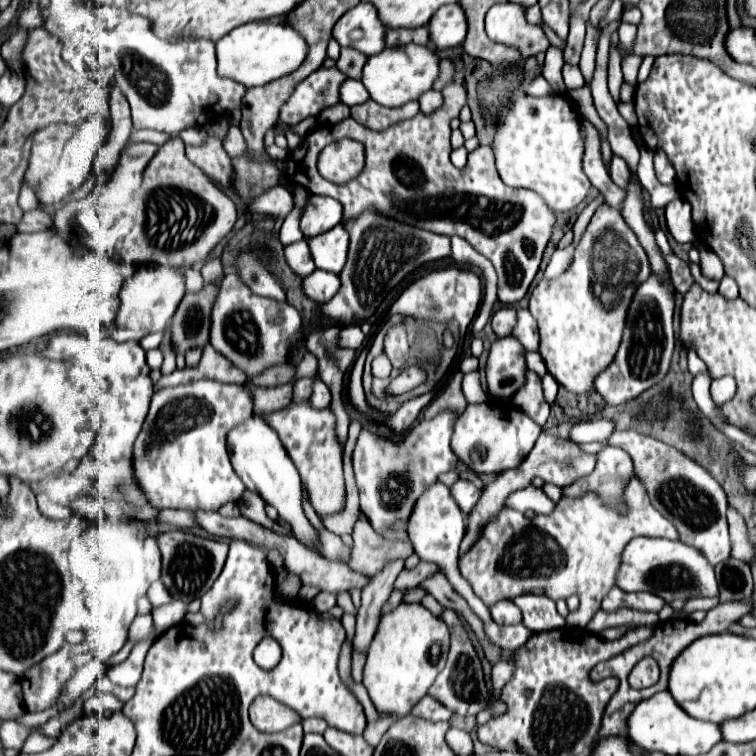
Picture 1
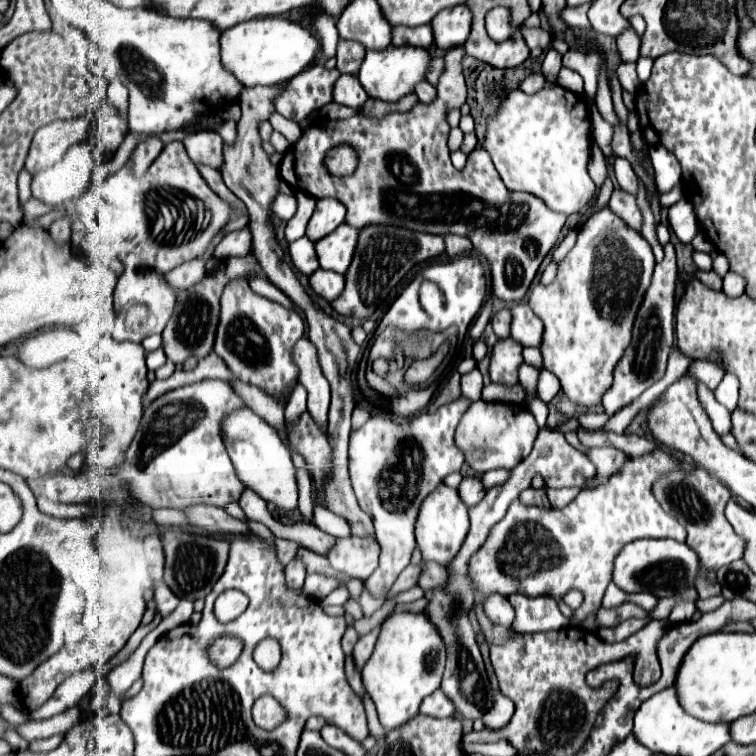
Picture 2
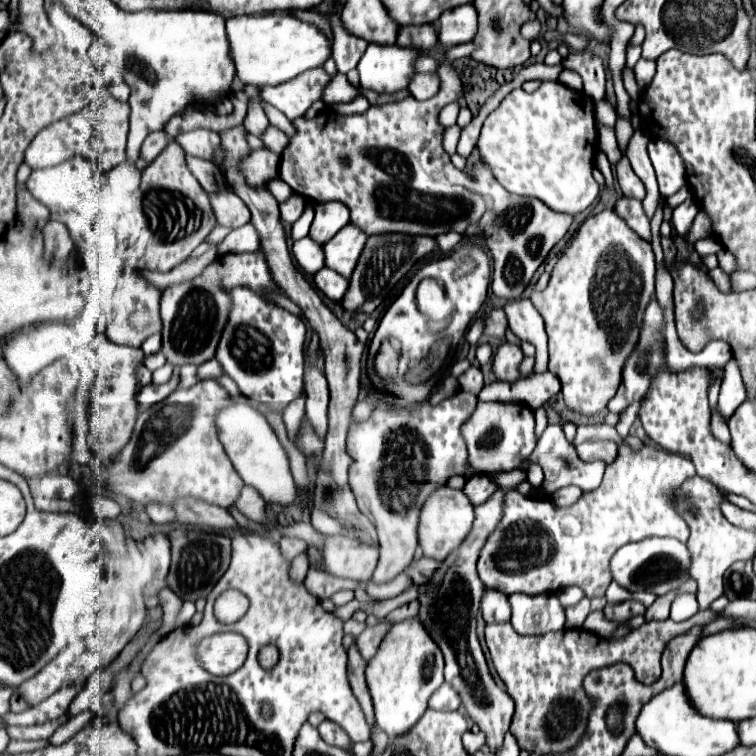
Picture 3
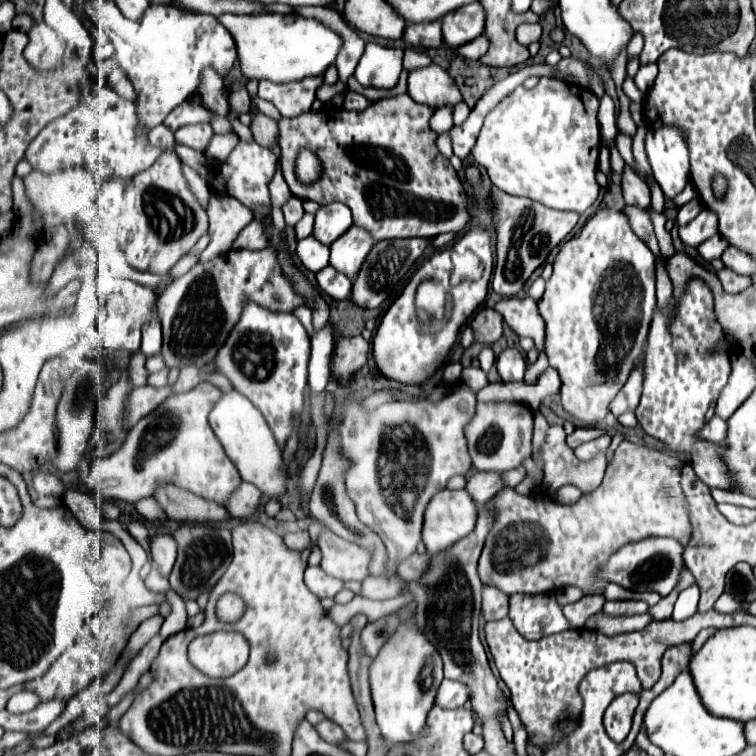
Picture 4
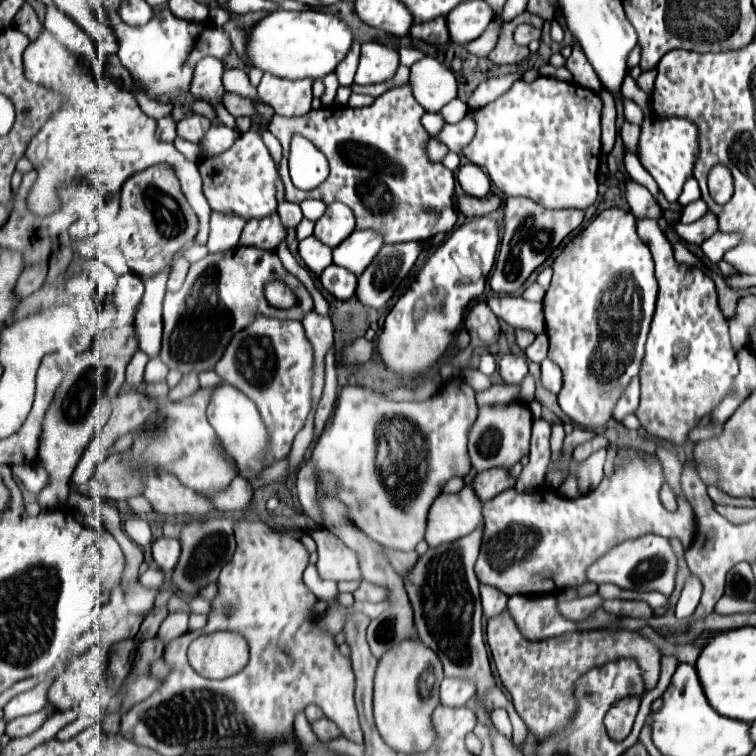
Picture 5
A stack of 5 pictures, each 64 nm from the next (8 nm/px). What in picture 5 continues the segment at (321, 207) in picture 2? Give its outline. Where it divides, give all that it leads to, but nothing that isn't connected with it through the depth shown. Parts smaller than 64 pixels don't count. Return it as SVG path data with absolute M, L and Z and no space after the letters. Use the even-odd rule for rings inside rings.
M336 202L336 204L330 204L324 212L324 216L316 222L316 228L314 228L314 236L330 246L330 248L336 248L340 242L344 242L352 232L356 230L356 220L350 212L348 206Z

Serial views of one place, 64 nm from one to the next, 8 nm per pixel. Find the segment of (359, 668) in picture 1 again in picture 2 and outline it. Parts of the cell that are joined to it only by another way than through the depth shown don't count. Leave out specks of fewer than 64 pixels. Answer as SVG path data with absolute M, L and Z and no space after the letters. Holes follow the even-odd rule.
M374 628L370 630L368 634L360 636L356 646L354 646L354 660L356 660L356 668L363 668L364 662L370 658L374 646L376 646L376 640L378 640L378 634L380 634L380 628Z

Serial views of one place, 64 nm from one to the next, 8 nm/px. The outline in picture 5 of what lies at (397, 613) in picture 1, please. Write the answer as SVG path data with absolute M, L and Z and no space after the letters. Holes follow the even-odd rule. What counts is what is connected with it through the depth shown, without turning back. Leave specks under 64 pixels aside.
M408 640L408 644L396 644L396 648L388 650L378 662L376 680L374 680L376 728L378 728L380 736L384 738L384 742L394 752L402 752L402 754L424 754L432 748L432 744L436 740L436 730L432 724L432 712L440 704L440 682L444 678L442 664L440 664L438 656L430 648L420 644L420 640L416 640L416 642L418 644L412 644L412 640Z

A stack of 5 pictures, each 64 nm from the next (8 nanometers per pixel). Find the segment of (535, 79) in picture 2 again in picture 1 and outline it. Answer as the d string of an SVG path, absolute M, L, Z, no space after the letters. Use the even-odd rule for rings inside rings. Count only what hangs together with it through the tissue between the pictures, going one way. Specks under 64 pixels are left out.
M538 74L538 76L530 82L530 86L528 86L526 92L528 92L530 96L546 96L546 94L552 92L552 88L550 88L550 84L544 80L544 76Z

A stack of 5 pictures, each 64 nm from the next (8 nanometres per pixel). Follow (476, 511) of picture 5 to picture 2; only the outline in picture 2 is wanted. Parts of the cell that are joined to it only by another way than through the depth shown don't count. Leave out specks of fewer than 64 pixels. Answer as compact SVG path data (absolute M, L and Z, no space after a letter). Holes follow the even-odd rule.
M440 484L440 488L436 488L436 492L432 492L432 496L428 496L428 500L424 500L424 504L420 506L420 516L416 524L416 544L422 552L422 558L448 564L448 560L452 560L452 556L456 556L456 552L460 550L460 544L464 542L468 530L468 506L462 502L456 488Z

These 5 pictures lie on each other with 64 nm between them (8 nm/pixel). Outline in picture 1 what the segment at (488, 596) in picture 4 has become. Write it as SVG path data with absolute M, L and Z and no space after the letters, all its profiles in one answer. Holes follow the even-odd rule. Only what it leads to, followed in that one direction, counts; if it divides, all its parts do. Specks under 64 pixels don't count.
M500 600L490 606L490 614L496 624L520 624L520 610L510 600Z

